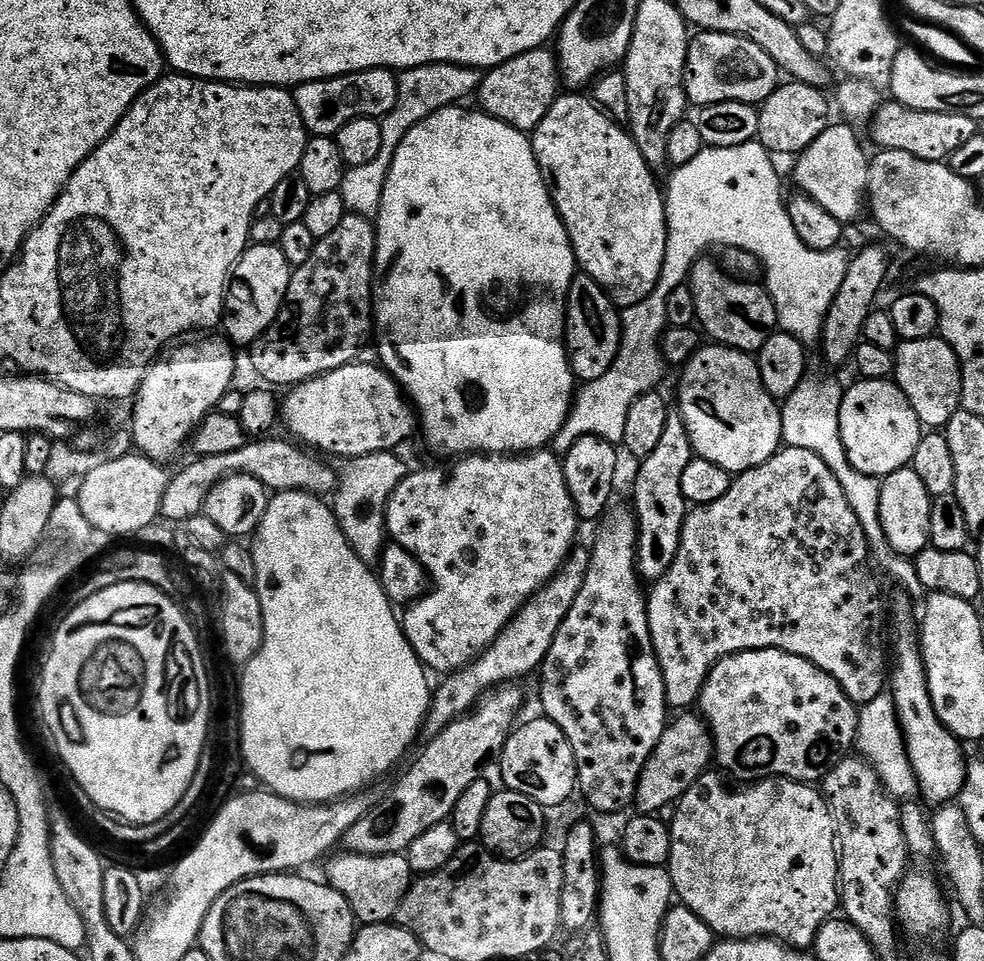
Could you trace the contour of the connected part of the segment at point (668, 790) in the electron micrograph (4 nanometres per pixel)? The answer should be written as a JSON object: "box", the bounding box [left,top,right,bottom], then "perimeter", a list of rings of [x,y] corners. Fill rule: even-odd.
{"box":[635,716,706,813],"perimeter":[[[680,716],[661,736],[659,733],[652,757],[643,761],[642,771],[635,781],[635,783],[637,782],[635,808],[637,813],[659,813],[659,808],[666,807],[668,803],[671,805],[673,802],[679,801],[680,797],[684,795],[686,791],[684,775],[692,768],[692,759],[696,756],[696,747],[699,746],[700,739],[703,736],[705,739],[706,736],[705,725],[699,719],[697,720],[692,716]]]}

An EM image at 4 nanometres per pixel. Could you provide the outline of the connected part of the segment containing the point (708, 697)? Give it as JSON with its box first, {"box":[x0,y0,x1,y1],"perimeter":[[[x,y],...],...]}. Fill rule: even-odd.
{"box":[698,648,857,782],"perimeter":[[[777,648],[735,652],[720,657],[709,670],[698,696],[705,711],[705,723],[713,724],[710,740],[712,736],[716,764],[728,772],[760,772],[756,774],[764,778],[816,782],[829,767],[832,744],[851,745],[856,735],[857,705],[848,700],[843,690],[816,666],[801,656]]]}

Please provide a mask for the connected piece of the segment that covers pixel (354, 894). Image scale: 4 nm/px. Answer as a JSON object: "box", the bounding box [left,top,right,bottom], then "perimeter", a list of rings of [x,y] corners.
{"box":[324,852,414,925],"perimeter":[[[344,852],[341,856],[333,855],[324,868],[325,874],[328,875],[326,877],[328,887],[346,900],[353,916],[361,925],[389,923],[395,917],[401,898],[408,893],[414,883],[414,874],[410,866],[399,855],[375,855]]]}

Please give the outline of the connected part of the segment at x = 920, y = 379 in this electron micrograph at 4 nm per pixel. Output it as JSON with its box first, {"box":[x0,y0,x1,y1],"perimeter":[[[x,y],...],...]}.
{"box":[894,335,960,426],"perimeter":[[[935,335],[922,339],[905,340],[895,349],[895,373],[894,383],[899,388],[909,409],[917,421],[928,426],[940,426],[947,421],[953,412],[957,411],[960,394],[960,359],[954,354],[954,350],[946,341]]]}

